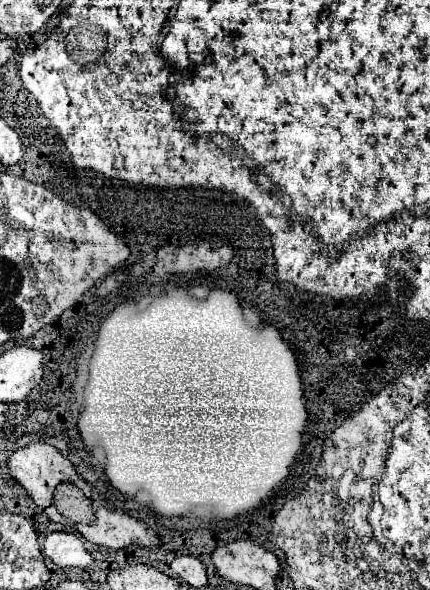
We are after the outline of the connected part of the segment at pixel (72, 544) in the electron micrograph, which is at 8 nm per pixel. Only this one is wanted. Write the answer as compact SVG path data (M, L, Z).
M50 532L44 542L44 554L60 568L90 566L98 552L86 550L86 540L76 532Z

